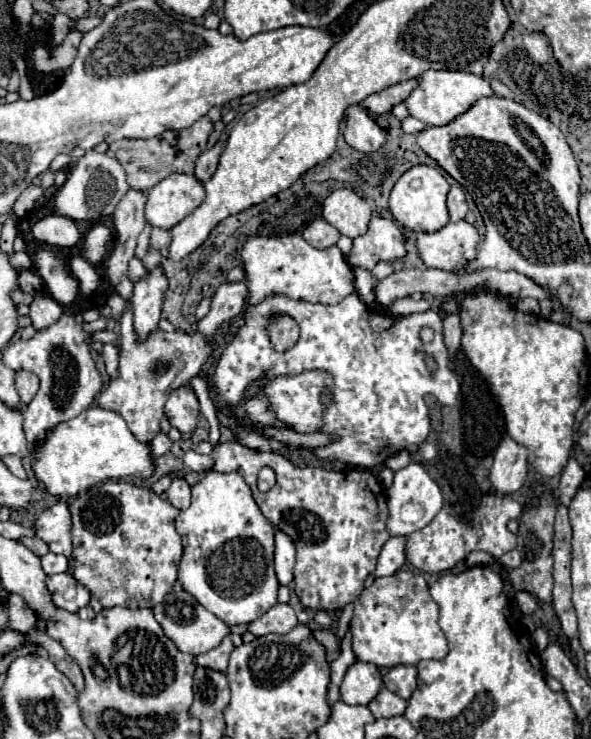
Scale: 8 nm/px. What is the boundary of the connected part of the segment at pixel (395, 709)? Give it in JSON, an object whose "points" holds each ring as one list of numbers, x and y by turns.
{"points":[[381,688,379,694,367,706,375,718,389,718,389,716,401,716,407,708,407,700,399,698,387,688]]}

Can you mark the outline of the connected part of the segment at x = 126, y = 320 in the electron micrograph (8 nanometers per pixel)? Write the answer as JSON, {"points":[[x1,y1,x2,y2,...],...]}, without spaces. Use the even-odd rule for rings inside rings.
{"points":[[127,308,119,324,121,340,123,340,119,352,119,376,103,388,103,392,99,394,99,406,121,414,129,430,135,434,135,438,139,438,141,442,151,442,159,432,159,422,163,418,163,406,167,402,167,394,171,394,175,388,187,384,193,376,199,374,201,366,215,350,217,338,225,338,227,334,235,336,243,326,245,326,245,318,241,316,239,320,227,324,223,332,219,330,211,342,201,332,187,334,183,330,175,330,175,332,155,330,149,334,149,338,143,344,137,344,133,332,133,310]]}

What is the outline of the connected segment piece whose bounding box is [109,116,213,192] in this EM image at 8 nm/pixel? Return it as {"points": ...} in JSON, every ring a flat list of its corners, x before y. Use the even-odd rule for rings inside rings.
{"points":[[203,116,189,128,183,128,177,132,169,130,169,132,163,132,159,138,149,138,149,140,119,140,109,144,109,150,115,154,117,162,123,166,129,188,147,192,173,172,193,174,195,160,201,154,201,150,205,150,211,130,213,130,213,122,207,116]]}

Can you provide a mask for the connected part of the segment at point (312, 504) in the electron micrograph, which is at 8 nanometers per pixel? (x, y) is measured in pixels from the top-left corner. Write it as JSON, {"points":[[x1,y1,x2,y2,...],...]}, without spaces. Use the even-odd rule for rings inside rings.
{"points":[[239,442,217,444,211,452,215,472,237,472,245,478,247,486,253,492,253,498,271,526,285,532,295,548,295,592,303,606,313,610,337,610,353,602,365,588,365,578,375,570,379,550,387,542,389,534,385,532,387,508,385,508,385,488,379,478,367,469,347,468,347,470,325,470,325,468,295,468,287,458,273,452,257,452],[263,466,269,466,277,474,277,484,269,492,259,492,257,474]]}

